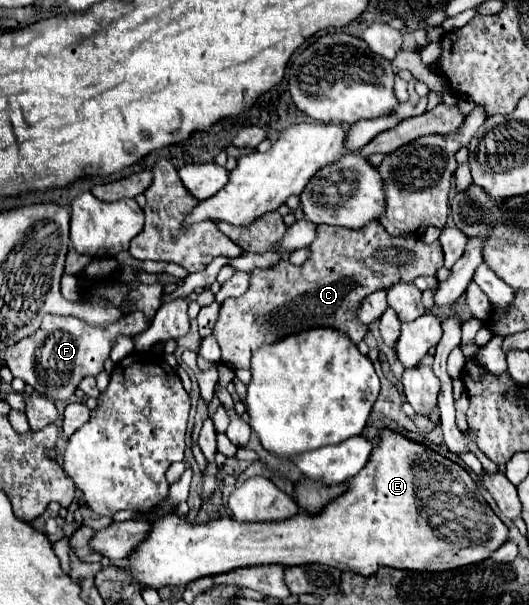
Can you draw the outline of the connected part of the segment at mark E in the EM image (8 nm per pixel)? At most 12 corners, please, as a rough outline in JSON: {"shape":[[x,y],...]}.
{"shape":[[382,429],[322,511],[152,527],[148,589],[254,565],[448,571],[508,527],[462,465]]}

